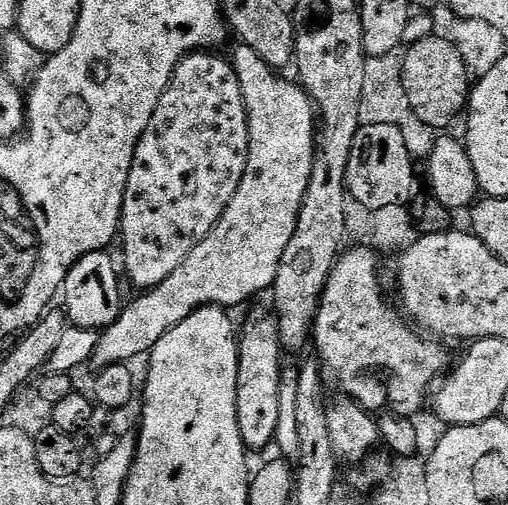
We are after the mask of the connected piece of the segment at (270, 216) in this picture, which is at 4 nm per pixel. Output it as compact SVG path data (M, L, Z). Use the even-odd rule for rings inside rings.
M233 50L230 55L230 62L232 68L237 69L240 67L240 76L238 77L238 85L242 91L242 101L244 102L246 109L246 117L248 118L248 156L246 157L246 169L242 173L242 181L238 185L238 189L234 193L234 197L230 201L230 205L226 205L226 209L222 213L222 217L214 225L214 229L209 233L206 238L199 240L195 244L196 248L189 250L184 256L184 263L178 266L178 269L174 270L169 276L165 277L165 280L161 284L158 284L152 290L147 293L140 293L136 296L137 299L132 304L125 306L120 312L120 316L116 318L109 327L103 328L100 340L96 347L96 351L93 353L91 362L97 363L97 368L103 369L106 367L114 366L116 364L123 364L124 359L136 359L139 355L142 357L147 356L149 351L159 338L162 337L170 329L174 329L176 325L182 321L186 321L186 317L190 317L195 311L199 311L201 307L219 307L221 309L229 309L228 307L236 307L239 303L244 303L247 299L249 301L255 300L255 295L259 291L267 292L272 287L275 281L275 274L278 273L278 265L280 259L282 259L282 253L286 250L286 245L289 244L292 235L294 235L295 225L298 221L300 206L303 203L304 194L307 191L308 180L304 177L304 159L307 159L312 163L314 153L308 149L308 119L304 119L304 107L313 108L314 104L312 99L304 103L304 99L308 96L302 86L297 85L295 82L287 83L283 79L283 74L277 73L273 68L269 67L266 63L244 63L244 51Z

